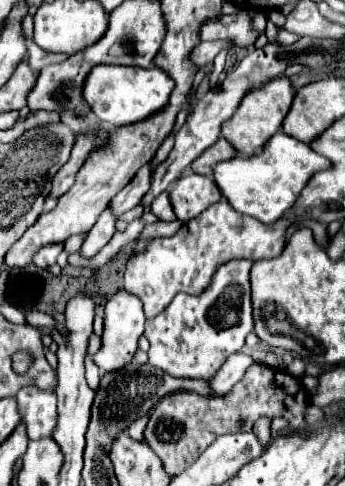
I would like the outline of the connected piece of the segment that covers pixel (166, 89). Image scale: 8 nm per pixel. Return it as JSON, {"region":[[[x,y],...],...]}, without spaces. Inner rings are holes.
{"region":[[[95,66],[83,82],[83,100],[97,116],[97,120],[109,128],[121,128],[145,120],[161,110],[175,82],[159,68],[135,68],[135,66]]]}

